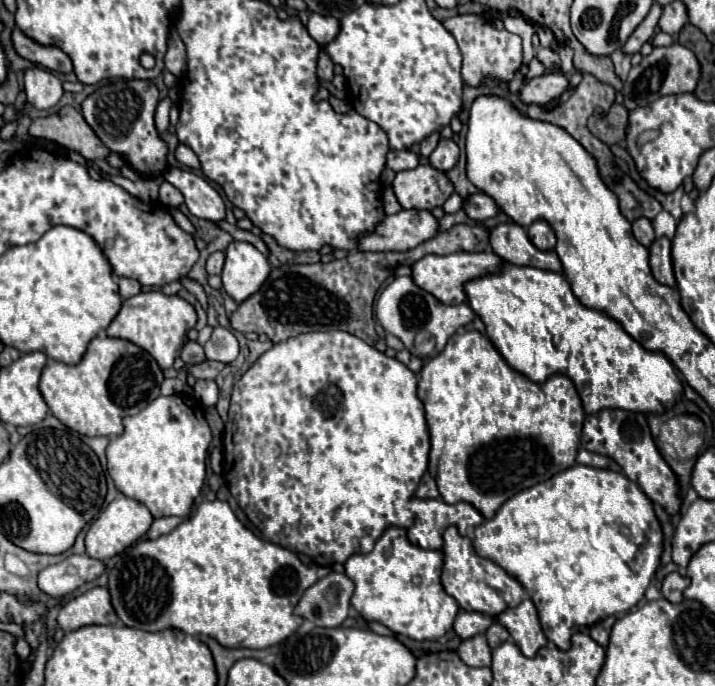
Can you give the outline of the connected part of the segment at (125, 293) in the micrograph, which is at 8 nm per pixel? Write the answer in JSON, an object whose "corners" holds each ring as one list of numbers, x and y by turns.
{"corners":[[119,278,117,284,119,284,119,294,121,294,121,298,131,298,131,296,135,296,135,294,141,292,141,284,139,284,137,280]]}

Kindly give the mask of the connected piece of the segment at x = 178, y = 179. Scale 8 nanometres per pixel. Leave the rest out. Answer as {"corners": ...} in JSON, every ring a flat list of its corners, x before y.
{"corners":[[171,168,165,172,165,180,181,190,181,194,185,196,185,204,193,216,211,222,219,222,225,218,225,202,205,178,189,170]]}

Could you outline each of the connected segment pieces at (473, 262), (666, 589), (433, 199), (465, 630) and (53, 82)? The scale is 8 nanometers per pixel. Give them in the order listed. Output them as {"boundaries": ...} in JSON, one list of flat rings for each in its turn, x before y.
{"boundaries":[[[455,252,455,254,447,254,447,256,429,254,411,266,411,270,413,270,411,278,419,288,433,294,439,302,461,304,461,302,467,302,463,284,473,280,473,278,479,278,487,272,497,272,499,264,501,264,501,258,497,254,491,254,491,252]],[[671,572,661,586,661,594,671,602,671,604,679,604,683,600,683,588,687,586,687,580,683,580,683,576,679,572]],[[421,164,413,170,397,172,393,192,403,210,433,210,453,194,453,184,443,172]],[[461,610,455,618,453,630,461,636,461,638,471,638,475,634,483,634,489,626,493,624,493,618,489,614,481,614,481,612,465,612]],[[35,66,25,70,25,92,27,92,27,102,31,106,47,110,61,100,63,86,49,70]]]}

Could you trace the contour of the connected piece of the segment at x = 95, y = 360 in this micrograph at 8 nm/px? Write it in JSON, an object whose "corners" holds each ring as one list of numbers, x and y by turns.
{"corners":[[97,336,89,342,87,352,83,354,79,364,67,366,63,362,51,360,41,372,39,390,41,390,45,404,53,412,53,416,57,420,61,420,67,428,71,428,79,434,85,434,85,436,117,436,123,432,121,420,125,416,133,416,133,414,141,412,151,400,155,400,155,396,161,394,159,392,161,382,163,382,163,372,161,372,159,364,147,352,143,352,139,346,135,346,127,340,121,340,121,338]]}

